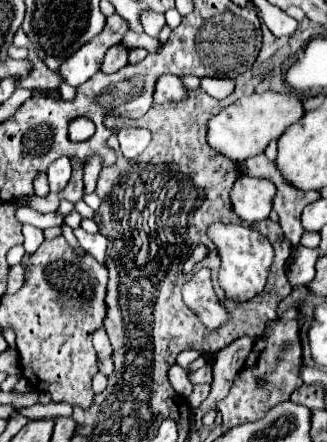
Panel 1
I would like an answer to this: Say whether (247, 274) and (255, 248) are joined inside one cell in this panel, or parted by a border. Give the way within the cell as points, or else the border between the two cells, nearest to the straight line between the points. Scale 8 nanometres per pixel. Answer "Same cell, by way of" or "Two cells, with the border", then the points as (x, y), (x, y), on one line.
Same cell, by way of (255, 260)

